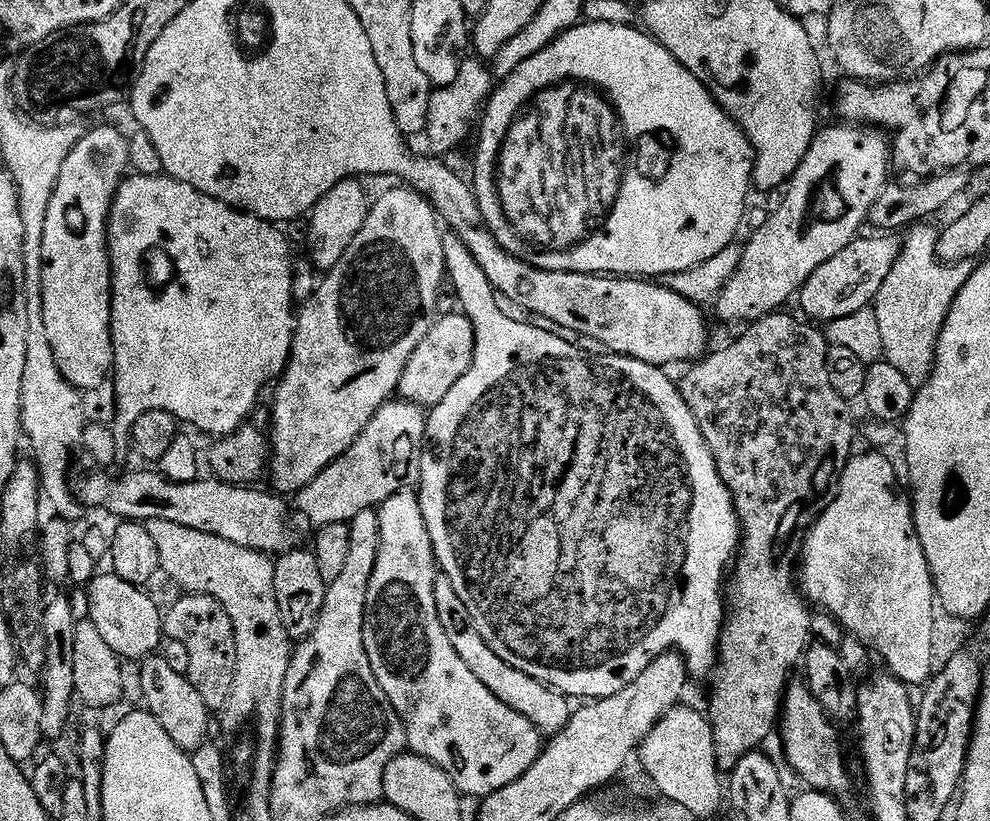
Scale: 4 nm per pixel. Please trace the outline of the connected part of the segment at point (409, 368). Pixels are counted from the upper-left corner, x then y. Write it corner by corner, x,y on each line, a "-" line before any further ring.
463,314
442,316
433,323
430,331
422,338
422,342
418,342
414,354
410,354
410,362
406,362
402,370
398,389
401,401
423,406
428,410
440,404
442,398
446,398
446,394
454,390
454,382
458,382
458,378
462,378
466,370
470,370
476,345
474,330
467,316

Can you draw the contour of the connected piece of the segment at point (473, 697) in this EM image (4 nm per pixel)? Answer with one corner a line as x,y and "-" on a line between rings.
405,490
386,498
378,509
380,523
380,549
374,574
366,594
364,607
364,645
378,678
378,686
390,698
398,718
404,724
408,736
407,747
422,758
434,762
456,784
465,797
483,798
510,786
540,756
542,736
533,724
510,706
506,706
478,678
450,646
442,622
438,622
438,606
434,606
434,586
438,575
436,551
432,548
430,534
426,530
426,518
422,518
422,506
415,491

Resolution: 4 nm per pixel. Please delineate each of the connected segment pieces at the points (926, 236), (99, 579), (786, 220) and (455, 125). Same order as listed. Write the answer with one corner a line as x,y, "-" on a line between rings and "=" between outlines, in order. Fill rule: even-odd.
921,222
907,229
906,235
908,235
908,237
903,237
900,256
892,264
890,274
886,278
886,282
882,282
882,286
878,290
878,294
876,295
876,299
874,301
874,311
876,317
878,318
878,327
882,330
882,346
884,347
883,359
887,361
887,363
892,364
894,366
894,370
898,370
902,374
902,378
906,378
914,386
925,384
928,380
928,375
932,372
932,363
936,360
936,343
938,342
942,326
950,314
952,303
954,302
954,298
958,294
958,290
961,285
961,281
959,279
956,280
957,269
953,267
953,265
943,264
942,261
940,261
940,259
936,256
936,238
938,232
935,227
932,229
930,225
931,223
=
102,572
90,581
88,591
88,618
118,657
138,662
161,647
164,640
163,613
145,589
118,578
113,572
=
864,126
840,127
844,128
821,127
817,131
810,150
783,189
784,201
773,210
772,217
749,238
744,253
740,260
738,256
738,263
728,276
726,286
714,300
716,312
722,319
755,322
783,309
783,304
796,291
799,293
809,278
827,266
834,254
838,254
861,235
860,227
866,224
868,212
890,180
890,144
879,131
=
476,58
468,59
461,61
455,82
435,89
429,100
424,138
428,142
427,151
438,158
447,156
446,154
456,149
467,138
472,126
471,121
479,117
494,87
494,77
485,63

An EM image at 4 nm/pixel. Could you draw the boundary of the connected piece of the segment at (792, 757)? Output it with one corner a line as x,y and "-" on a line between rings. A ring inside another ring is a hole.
794,682
787,685
786,691
782,696
782,707
778,717
778,736
784,743
784,756
788,759
788,764
805,780
809,789
817,792
827,792
829,794
840,792
844,788
844,756
840,753
840,744
836,741
835,723
830,722
830,717
825,712
824,707
816,701
807,683

